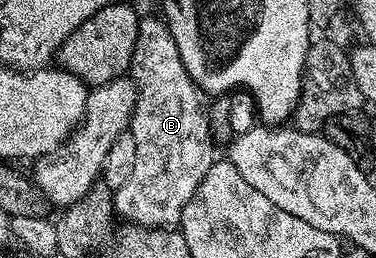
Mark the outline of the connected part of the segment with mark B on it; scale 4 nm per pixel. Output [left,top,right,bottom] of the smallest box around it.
[113,16,215,229]

